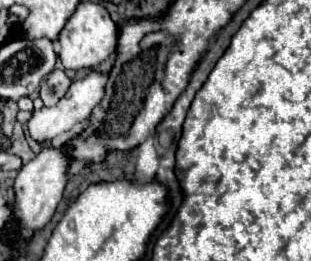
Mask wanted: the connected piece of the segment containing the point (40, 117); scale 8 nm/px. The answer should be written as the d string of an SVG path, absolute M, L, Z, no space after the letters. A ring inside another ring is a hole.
M90 72L86 78L74 82L68 90L68 94L52 108L40 108L40 110L34 110L32 112L32 118L28 120L28 134L30 138L34 138L36 142L52 142L54 138L62 136L64 132L76 128L78 124L82 124L84 120L88 120L90 116L90 110L100 104L104 97L104 86L106 84L106 74L100 74L100 72Z

